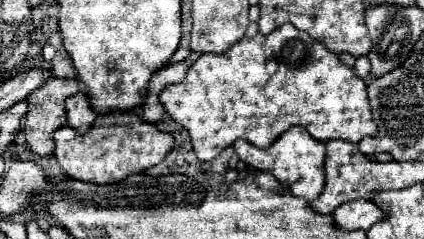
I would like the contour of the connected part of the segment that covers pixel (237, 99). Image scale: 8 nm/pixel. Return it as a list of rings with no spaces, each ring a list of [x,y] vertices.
[[[289,23],[277,27],[269,35],[257,33],[253,39],[243,37],[227,53],[203,53],[189,67],[185,79],[181,83],[167,85],[159,93],[159,99],[169,117],[189,131],[193,151],[199,161],[215,159],[235,139],[245,139],[251,145],[265,149],[293,125],[307,129],[317,141],[341,139],[359,143],[365,135],[377,133],[365,81],[359,79],[351,67],[341,63],[335,53],[329,53],[325,45],[313,41],[305,31],[299,31]]]

